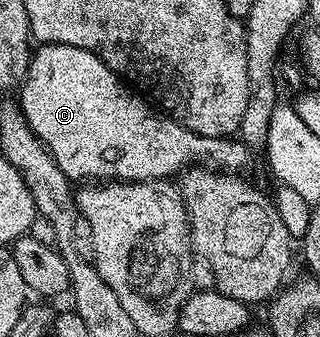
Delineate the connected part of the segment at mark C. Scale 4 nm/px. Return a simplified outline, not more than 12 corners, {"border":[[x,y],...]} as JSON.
{"border":[[41,44],[18,104],[71,181],[241,172],[98,55]]}

